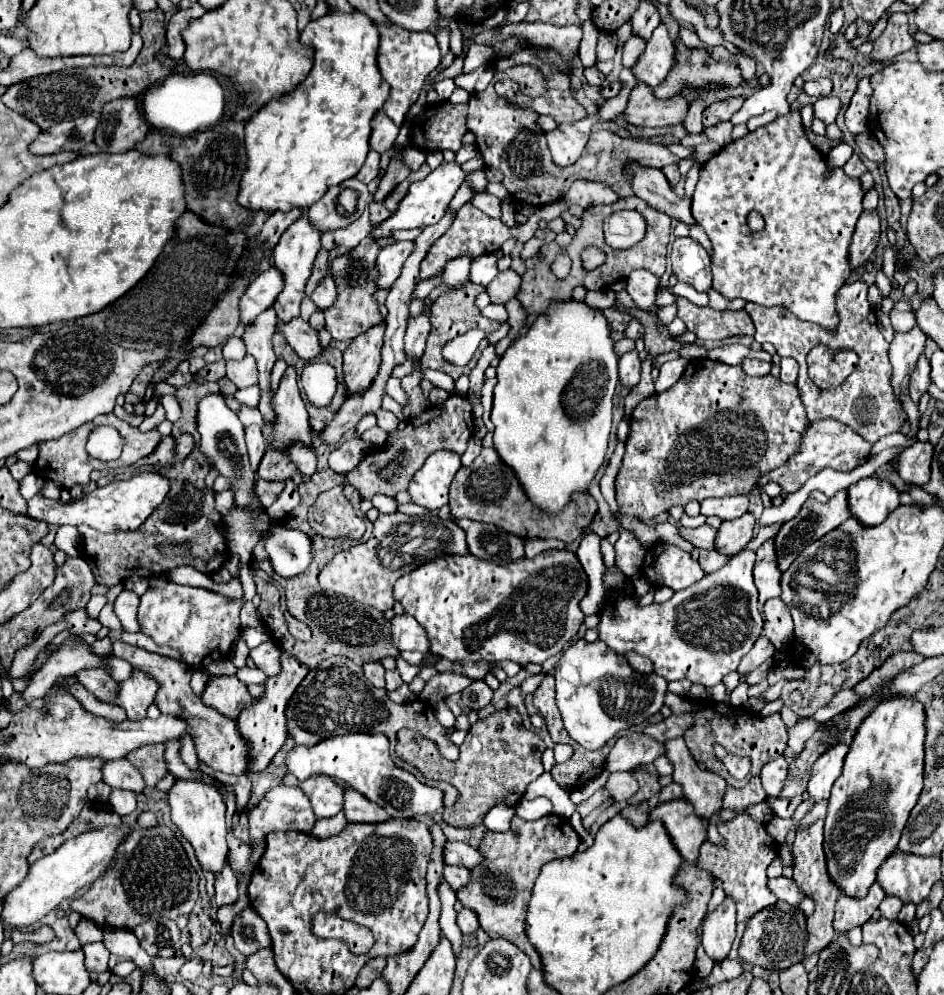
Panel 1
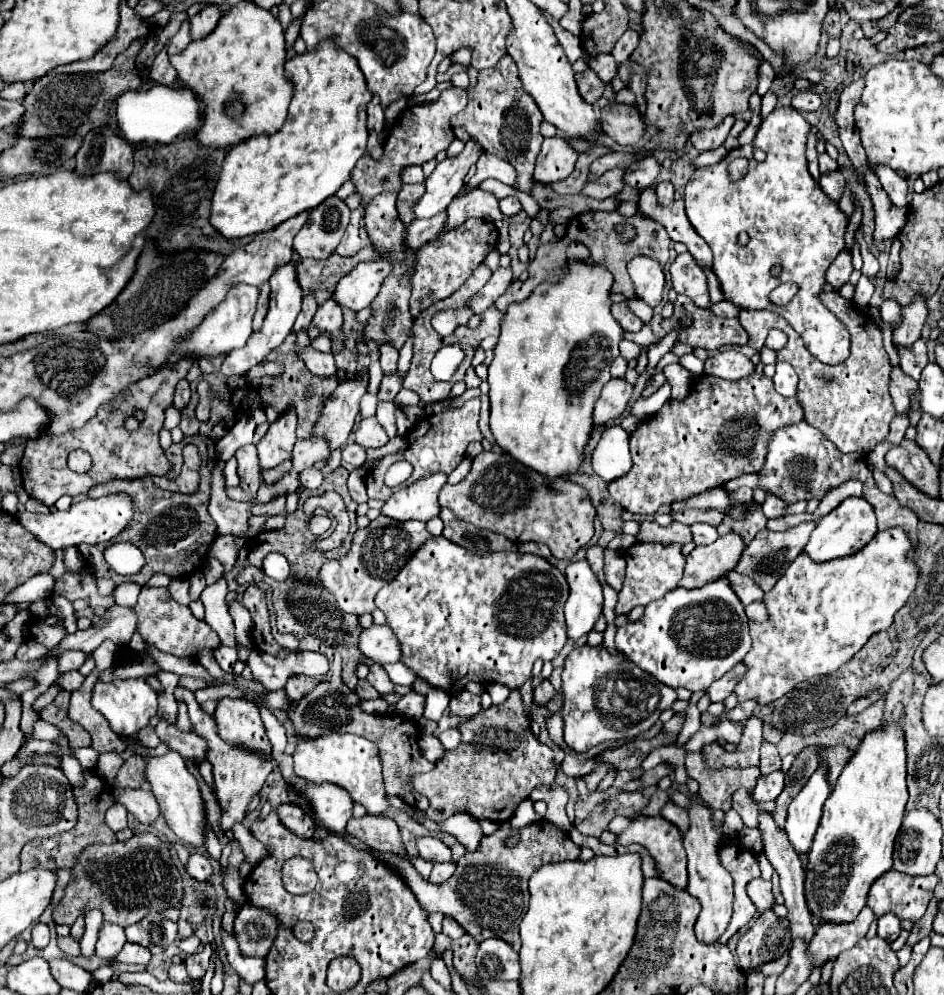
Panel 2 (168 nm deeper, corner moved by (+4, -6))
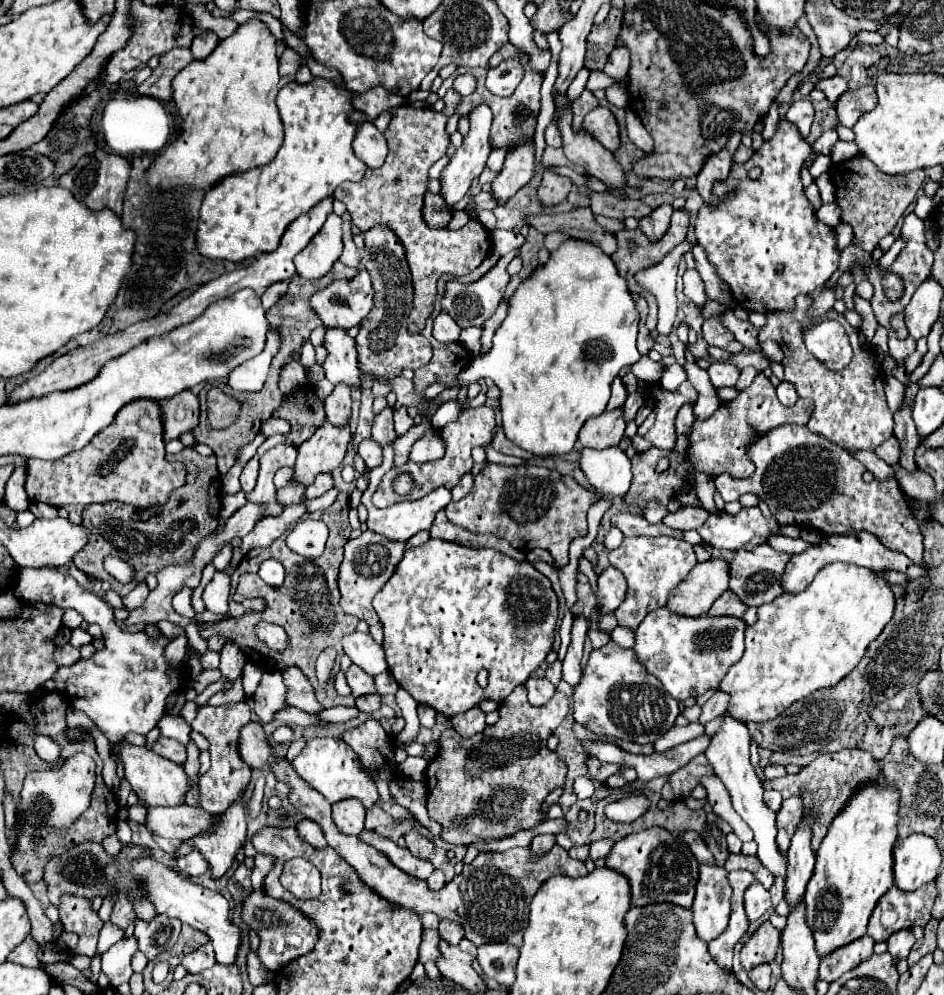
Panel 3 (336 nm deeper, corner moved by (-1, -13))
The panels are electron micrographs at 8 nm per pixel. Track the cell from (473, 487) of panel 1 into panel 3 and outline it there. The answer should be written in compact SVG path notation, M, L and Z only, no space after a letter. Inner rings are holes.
M486 463L484 469L476 475L472 491L464 499L450 501L450 505L446 505L446 515L450 517L450 521L454 525L460 525L472 533L490 533L490 535L502 537L524 553L532 551L536 547L546 549L552 553L556 567L566 567L568 565L568 545L572 539L584 537L588 533L586 513L598 499L600 499L598 493L580 487L568 475L560 475L558 471L550 471L546 467L538 467L538 465L506 467L506 465Z

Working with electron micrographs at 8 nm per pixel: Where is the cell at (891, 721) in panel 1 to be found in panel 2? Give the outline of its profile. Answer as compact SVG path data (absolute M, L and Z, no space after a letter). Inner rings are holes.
M885 726L871 732L855 750L849 764L843 768L837 786L823 806L823 816L813 838L809 852L807 876L805 876L805 898L809 912L823 922L843 924L853 922L867 902L871 884L893 866L893 840L901 828L901 820L907 804L907 782L905 782L905 738L901 738L899 726Z

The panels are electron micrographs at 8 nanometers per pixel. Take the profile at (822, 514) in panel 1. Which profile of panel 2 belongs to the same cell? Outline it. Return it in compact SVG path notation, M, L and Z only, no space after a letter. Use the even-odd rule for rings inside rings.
M803 522L803 524L799 524L791 530L785 530L785 532L771 532L771 530L757 532L755 538L745 546L735 570L739 574L749 576L763 592L769 592L777 584L781 574L787 570L789 562L793 562L793 558L797 558L803 552L805 542L809 540L809 534L813 532L815 526L817 526L817 522Z

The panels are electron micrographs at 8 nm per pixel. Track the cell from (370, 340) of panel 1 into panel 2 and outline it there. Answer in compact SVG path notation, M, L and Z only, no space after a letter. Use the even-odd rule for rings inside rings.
M367 374L359 376L359 380L339 382L335 392L325 400L311 436L325 438L331 452L341 448L353 430L363 394L367 394Z

